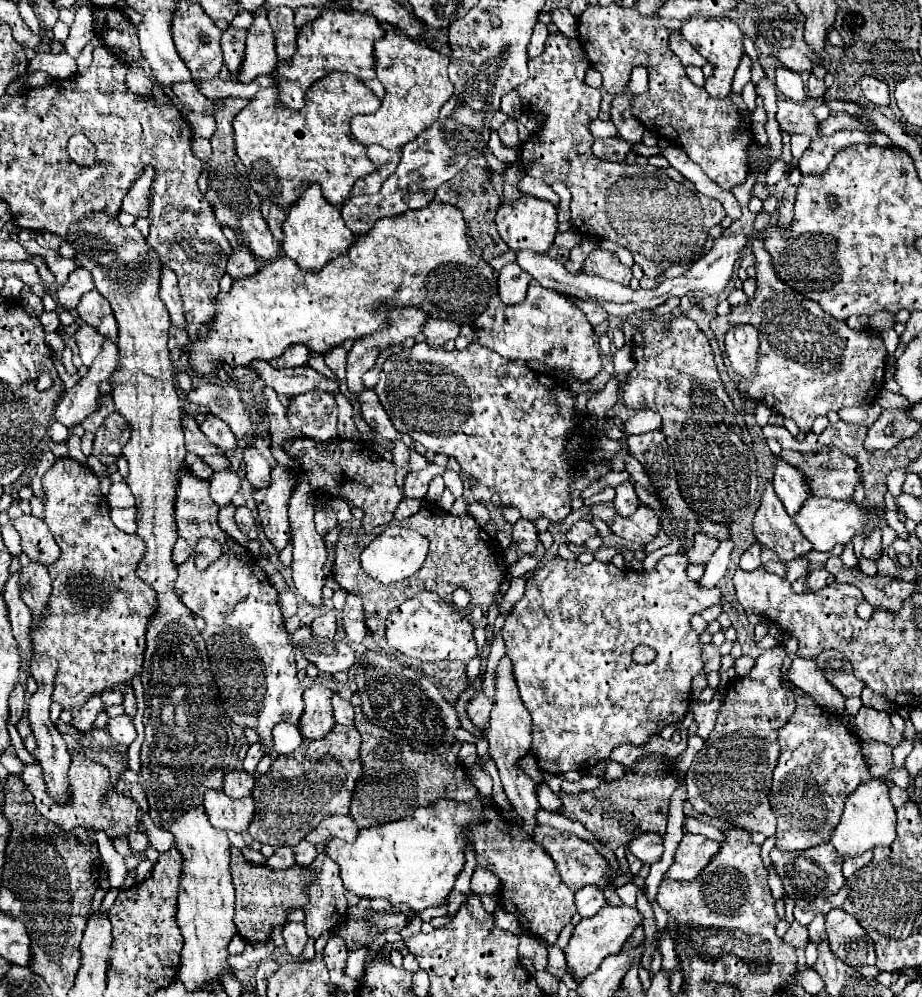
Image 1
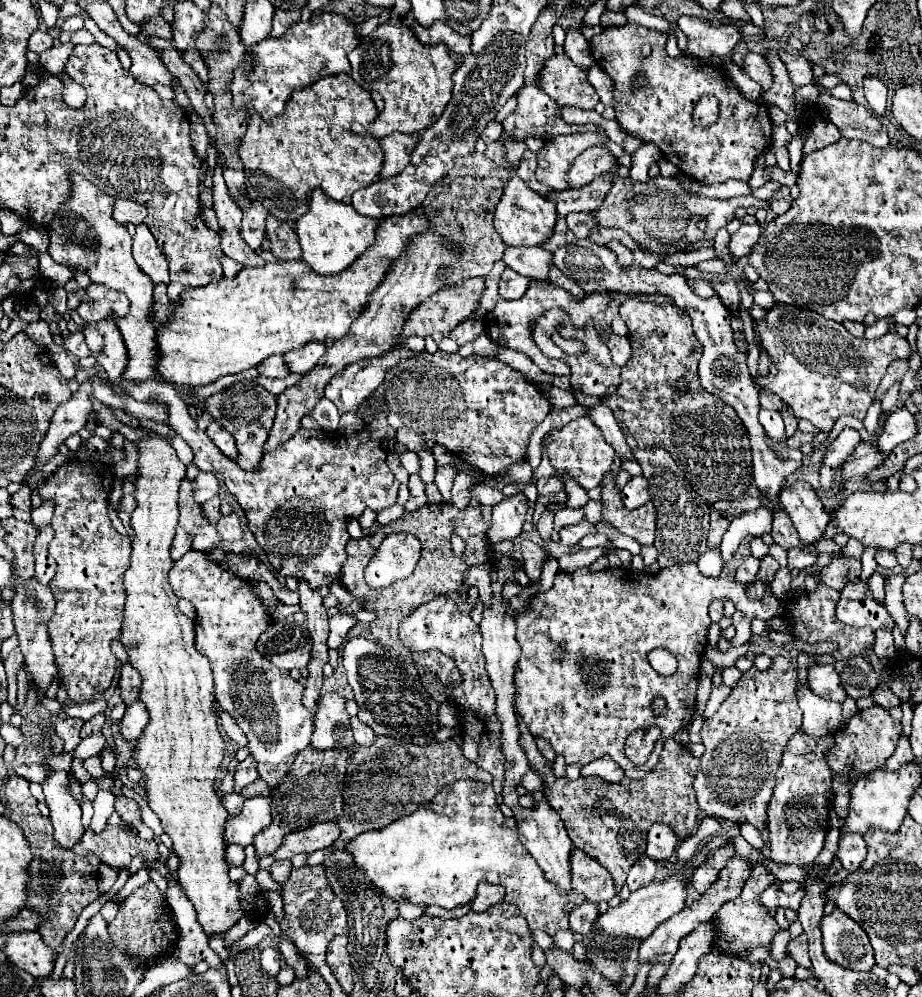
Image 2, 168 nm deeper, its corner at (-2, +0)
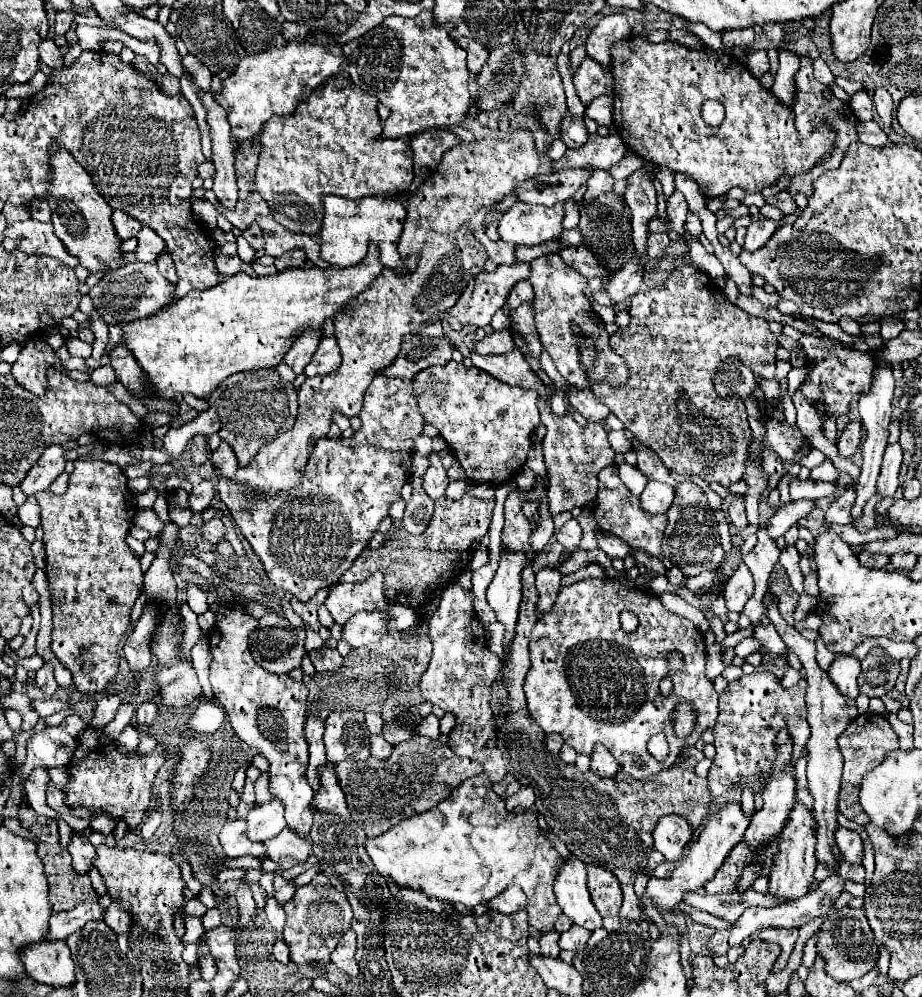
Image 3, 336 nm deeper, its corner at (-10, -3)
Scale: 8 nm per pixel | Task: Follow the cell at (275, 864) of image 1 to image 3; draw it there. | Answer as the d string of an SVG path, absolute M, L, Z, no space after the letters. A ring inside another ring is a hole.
M276 877L276 879L274 879L274 899L276 899L280 905L284 905L286 901L290 901L292 895L294 895L294 883Z

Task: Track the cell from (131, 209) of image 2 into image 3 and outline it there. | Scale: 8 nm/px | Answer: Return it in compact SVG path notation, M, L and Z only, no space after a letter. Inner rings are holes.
M114 211L112 213L112 225L116 229L116 235L122 241L128 239L128 237L134 237L142 229L142 223L136 223L136 219L132 219L130 215L126 215L124 211Z

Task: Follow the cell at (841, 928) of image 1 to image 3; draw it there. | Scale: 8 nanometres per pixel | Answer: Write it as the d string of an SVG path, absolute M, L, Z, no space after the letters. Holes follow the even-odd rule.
M842 907L826 917L816 933L816 949L824 959L824 971L836 981L852 981L868 973L878 961L878 947L874 943L874 933L868 925L866 913L862 909Z

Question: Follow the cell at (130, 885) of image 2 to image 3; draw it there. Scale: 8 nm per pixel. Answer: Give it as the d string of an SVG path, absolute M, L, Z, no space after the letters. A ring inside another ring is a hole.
M116 901L106 909L104 921L106 921L106 925L108 925L116 935L122 935L122 933L128 931L128 927L132 925L132 923L128 921L128 917L126 917L118 907L116 907Z

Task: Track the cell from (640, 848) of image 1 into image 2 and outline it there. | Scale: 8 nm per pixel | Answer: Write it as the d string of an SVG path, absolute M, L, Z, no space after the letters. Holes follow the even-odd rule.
M654 824L648 832L646 856L656 862L668 860L674 854L676 844L678 844L678 838L676 834L672 834L670 828L664 828L664 824Z

